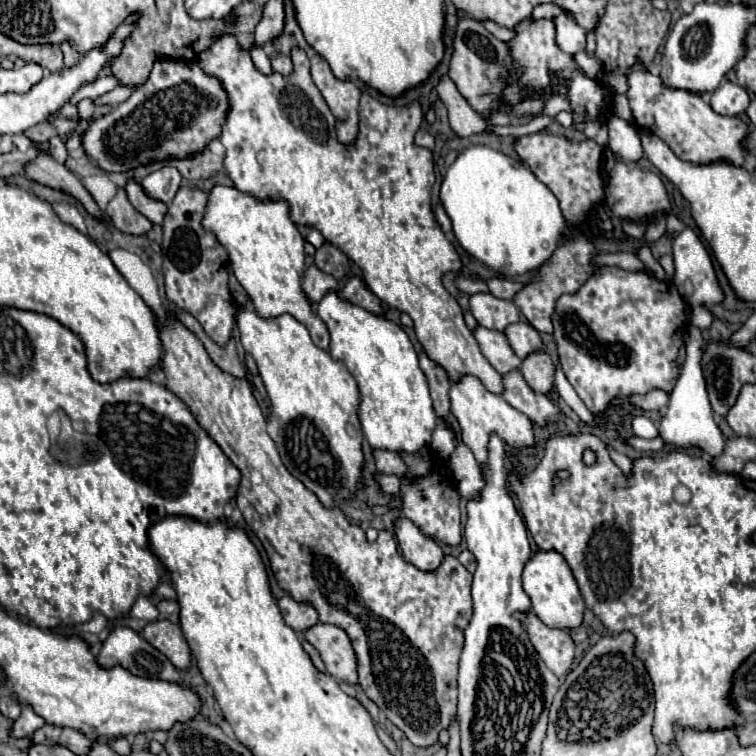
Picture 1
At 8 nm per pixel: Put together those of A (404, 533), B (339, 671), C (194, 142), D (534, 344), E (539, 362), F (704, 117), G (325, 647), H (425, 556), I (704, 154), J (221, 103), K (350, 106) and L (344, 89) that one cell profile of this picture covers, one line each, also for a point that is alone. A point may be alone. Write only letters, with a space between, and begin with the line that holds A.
A H
B G
C J
D
E
F I
K L

